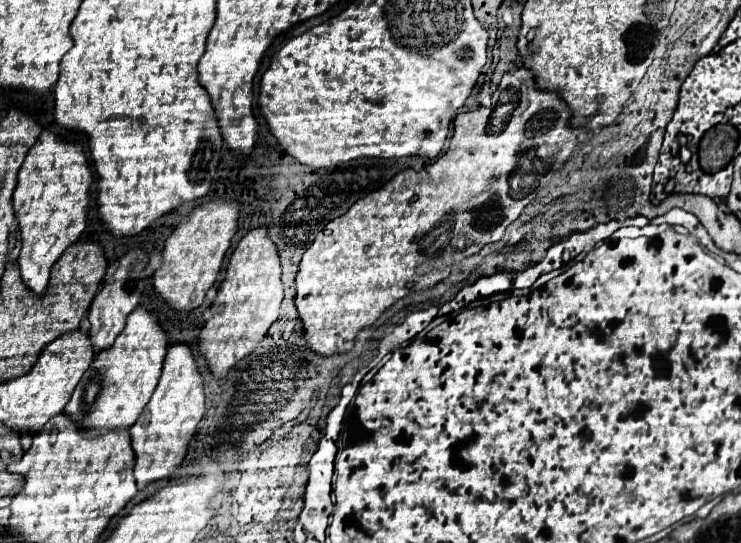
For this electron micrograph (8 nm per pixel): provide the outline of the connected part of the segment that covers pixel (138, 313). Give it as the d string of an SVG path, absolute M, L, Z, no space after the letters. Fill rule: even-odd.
M139 305L131 311L127 325L115 343L109 349L95 353L95 359L77 383L65 413L85 429L93 431L93 435L105 433L105 429L131 427L157 387L167 345L167 333L161 329L155 315Z

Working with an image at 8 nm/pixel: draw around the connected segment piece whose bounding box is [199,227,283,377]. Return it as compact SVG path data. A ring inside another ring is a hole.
M267 227L251 229L239 241L237 249L229 259L225 279L211 305L211 317L207 319L199 335L201 353L205 355L209 369L217 377L223 377L237 361L255 351L255 347L267 335L271 323L279 317L281 301L283 283L279 251L271 241Z

